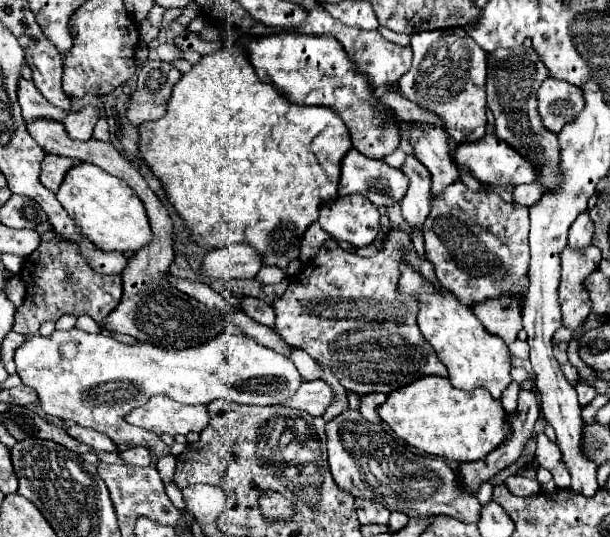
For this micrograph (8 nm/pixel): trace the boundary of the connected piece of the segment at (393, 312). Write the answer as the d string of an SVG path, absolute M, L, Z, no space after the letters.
M390 228L386 240L382 242L382 250L370 258L346 252L338 246L338 242L328 238L320 246L318 254L306 262L306 270L290 280L290 288L286 288L286 294L272 304L276 310L276 332L288 346L298 346L320 364L332 368L332 372L338 376L340 384L348 392L390 394L392 390L406 386L422 376L446 376L446 366L438 362L434 348L430 346L430 342L426 342L426 338L422 338L422 332L418 330L418 298L414 294L400 294L398 290L402 262L418 270L430 284L436 284L436 290L442 290L434 274L434 266L430 266L426 258L418 256L410 236L404 230Z

